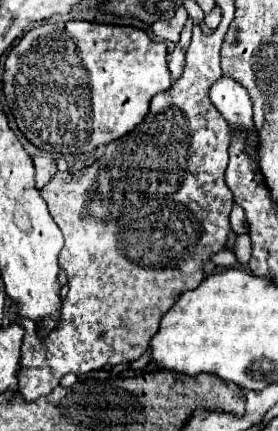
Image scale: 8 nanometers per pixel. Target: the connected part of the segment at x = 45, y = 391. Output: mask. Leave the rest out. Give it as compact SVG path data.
M194 23L181 79L151 99L149 113L135 131L109 143L103 157L93 165L79 171L57 171L41 189L49 213L65 237L59 267L67 275L69 293L61 303L57 327L47 335L39 335L31 319L17 321L25 329L19 391L29 403L49 395L67 373L83 375L93 369L139 359L147 351L149 339L157 333L163 313L173 307L183 291L195 289L203 281L203 261L207 263L215 253L227 249L233 195L223 175L229 163L231 127L209 99L211 83L223 77L219 61L227 27L221 23L215 33L203 35L200 25Z

